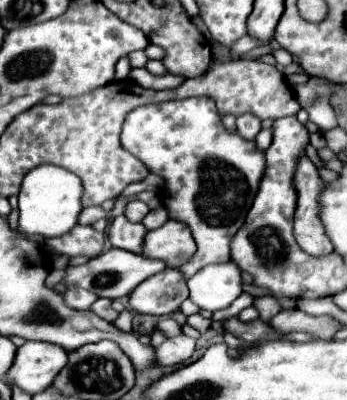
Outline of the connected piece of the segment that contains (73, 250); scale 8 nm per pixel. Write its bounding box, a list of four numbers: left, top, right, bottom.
[46,225,104,259]

